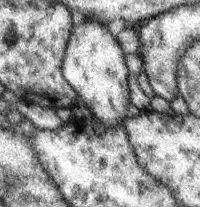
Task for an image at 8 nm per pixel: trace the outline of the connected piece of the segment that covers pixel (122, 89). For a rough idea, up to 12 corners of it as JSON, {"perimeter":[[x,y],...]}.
{"perimeter":[[107,24],[71,29],[63,77],[100,124],[129,116],[129,69]]}

